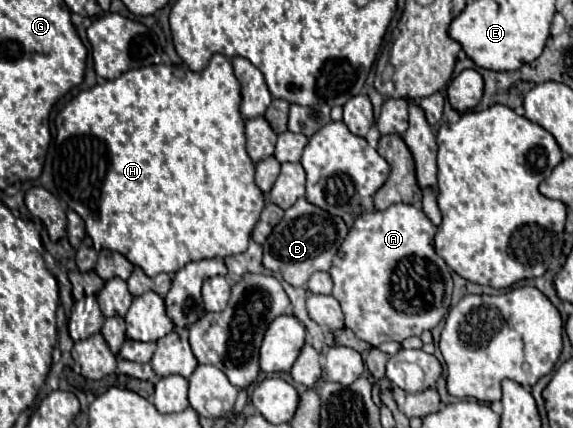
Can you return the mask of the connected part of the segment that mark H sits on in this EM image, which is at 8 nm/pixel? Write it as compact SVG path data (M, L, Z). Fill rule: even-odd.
M213 54L209 64L201 72L191 72L185 66L145 66L137 70L127 70L115 80L107 80L103 84L95 84L89 90L79 92L57 116L55 116L55 148L57 148L57 158L53 162L53 176L55 176L55 186L59 192L59 198L67 204L67 208L75 210L85 226L87 234L93 240L93 246L97 252L101 250L113 250L123 254L131 264L139 266L149 278L167 272L175 274L179 268L183 268L191 260L205 260L205 258L227 258L235 256L247 250L253 226L259 220L259 214L263 210L265 198L261 190L255 186L255 166L251 158L245 152L245 120L239 114L239 82L233 74L231 60L225 58L223 54Z

